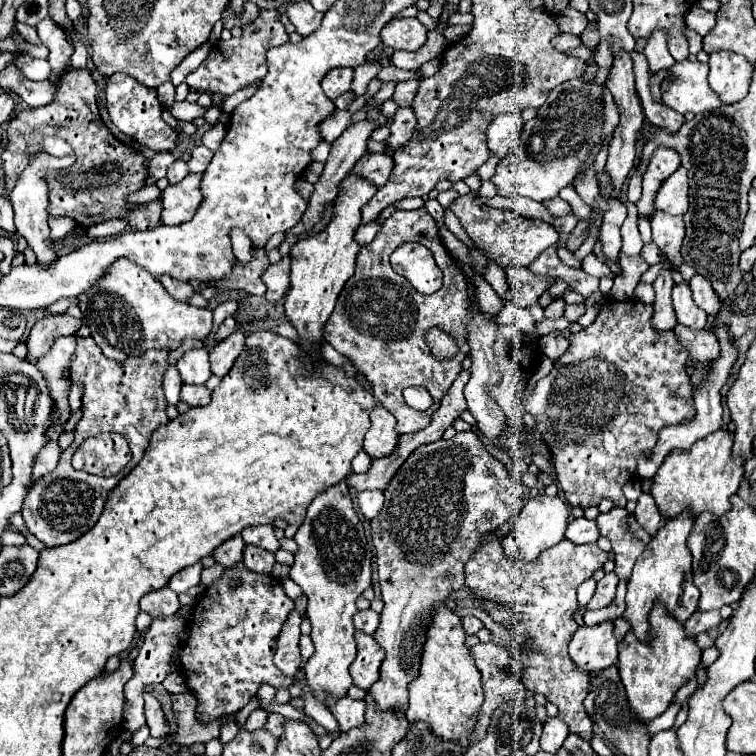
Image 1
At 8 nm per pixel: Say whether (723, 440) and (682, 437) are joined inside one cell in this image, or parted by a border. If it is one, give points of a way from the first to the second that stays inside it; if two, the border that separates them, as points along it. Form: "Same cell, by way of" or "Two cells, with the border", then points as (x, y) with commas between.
Two cells, with the border (652, 478), (661, 467), (664, 459), (672, 451), (676, 449), (687, 451), (695, 442), (710, 436), (713, 432), (719, 431), (719, 428), (724, 426)

